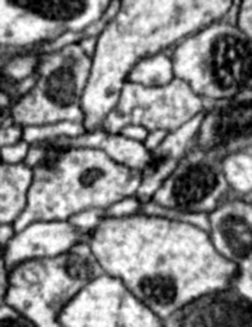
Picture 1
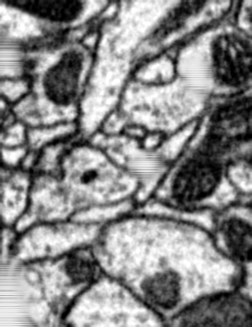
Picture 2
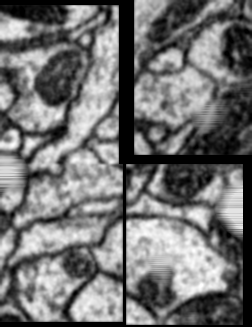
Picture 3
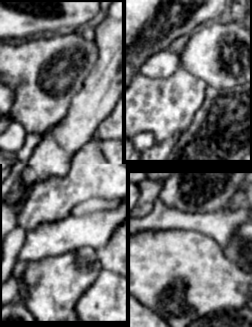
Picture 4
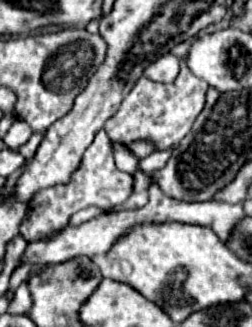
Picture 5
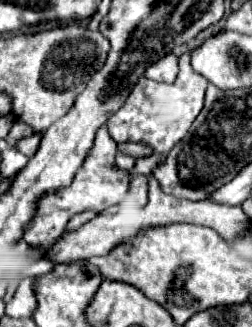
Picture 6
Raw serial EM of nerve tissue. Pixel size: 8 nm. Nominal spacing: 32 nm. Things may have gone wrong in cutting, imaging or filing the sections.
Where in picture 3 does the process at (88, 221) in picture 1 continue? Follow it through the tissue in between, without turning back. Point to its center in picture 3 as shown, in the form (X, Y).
(93, 207)

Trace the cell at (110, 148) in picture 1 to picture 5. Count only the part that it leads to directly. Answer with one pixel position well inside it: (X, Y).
(125, 162)

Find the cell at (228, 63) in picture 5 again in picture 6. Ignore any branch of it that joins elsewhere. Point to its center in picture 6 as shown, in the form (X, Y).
(230, 61)

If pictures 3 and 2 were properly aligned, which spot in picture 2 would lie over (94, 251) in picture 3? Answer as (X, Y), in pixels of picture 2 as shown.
(98, 256)

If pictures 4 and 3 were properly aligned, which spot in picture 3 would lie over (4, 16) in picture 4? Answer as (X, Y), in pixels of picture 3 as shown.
(2, 19)

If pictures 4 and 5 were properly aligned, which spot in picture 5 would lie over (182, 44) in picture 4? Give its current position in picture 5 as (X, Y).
(184, 48)

